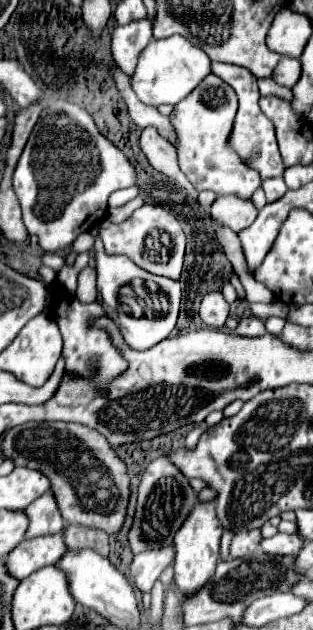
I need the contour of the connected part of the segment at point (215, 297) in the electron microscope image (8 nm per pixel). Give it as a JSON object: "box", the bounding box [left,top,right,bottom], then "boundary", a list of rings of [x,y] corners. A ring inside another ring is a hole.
{"box":[200,291,228,329],"boundary":[[[220,291],[208,293],[200,303],[200,319],[214,329],[222,329],[228,317],[228,303]]]}

